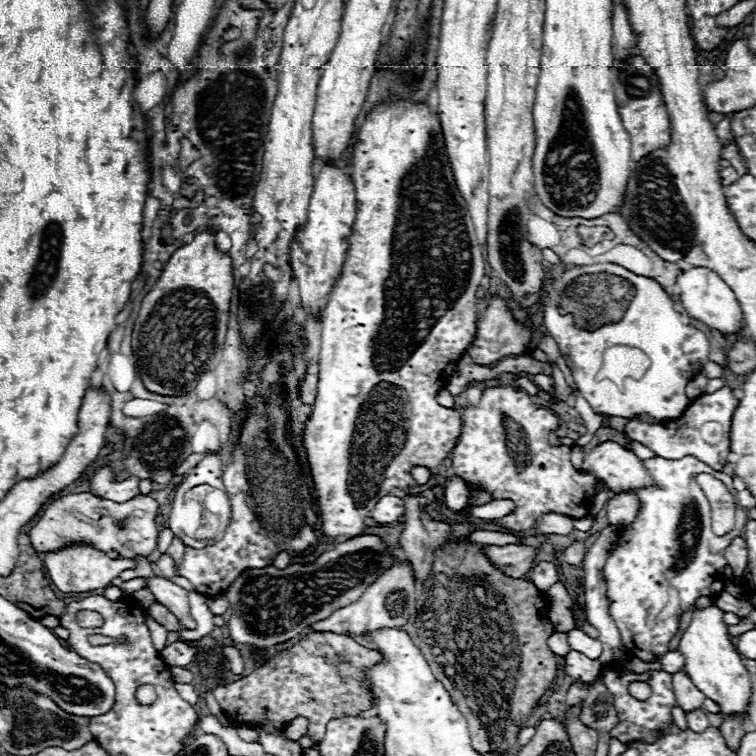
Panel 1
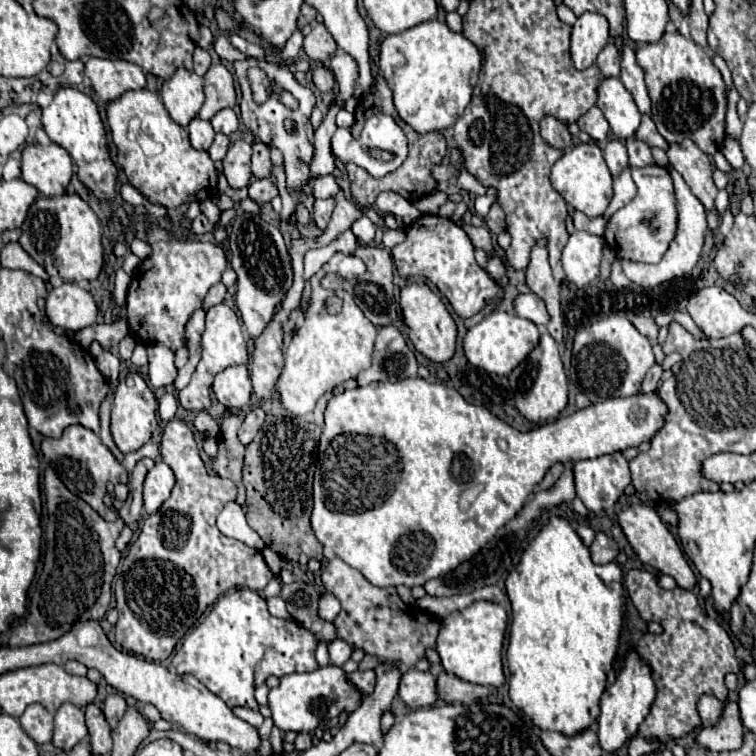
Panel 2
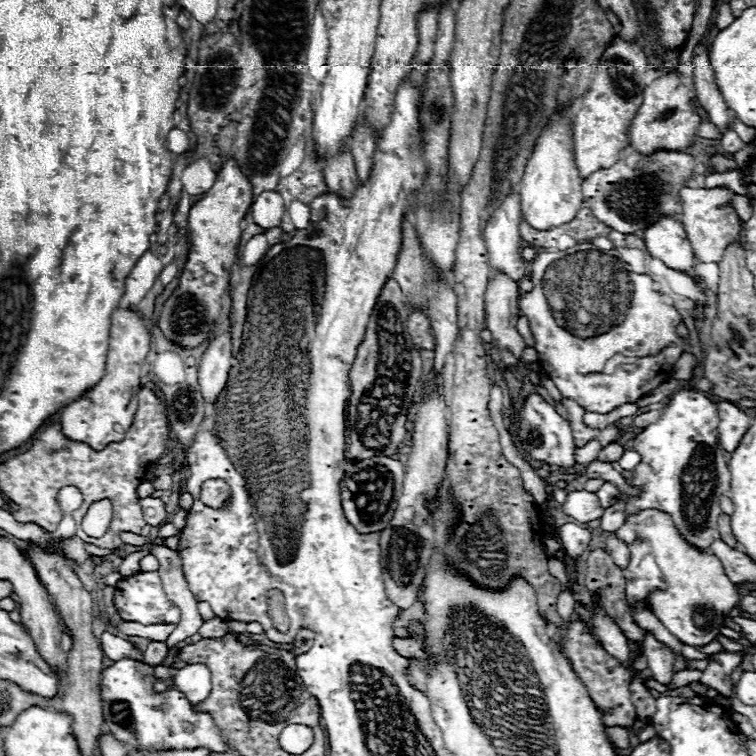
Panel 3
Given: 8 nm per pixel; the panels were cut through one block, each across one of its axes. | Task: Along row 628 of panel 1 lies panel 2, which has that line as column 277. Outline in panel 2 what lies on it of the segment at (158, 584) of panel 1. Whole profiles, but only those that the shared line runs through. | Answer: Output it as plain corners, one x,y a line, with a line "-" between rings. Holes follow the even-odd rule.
270,178
256,180
254,184
250,184
250,198
256,200
258,204
262,204
262,202
270,202
276,194
278,194
278,188
270,182

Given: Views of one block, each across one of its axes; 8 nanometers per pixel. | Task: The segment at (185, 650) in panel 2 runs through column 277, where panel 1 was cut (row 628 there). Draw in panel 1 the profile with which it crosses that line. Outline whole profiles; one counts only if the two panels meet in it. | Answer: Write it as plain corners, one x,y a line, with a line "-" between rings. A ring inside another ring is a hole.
656,456
654,460
644,460
644,464
646,464
648,472
652,474
656,486
636,492
636,496
642,502
640,514
636,516
634,524
624,526
624,530
620,532
620,540
618,540
616,548
610,552
610,556
602,568
602,574
604,574
604,582
608,586
610,616
614,618
614,624
620,630
624,646
630,656
642,658
646,662
646,656
640,656
640,654
644,651
648,652
648,650
642,648
640,636
648,624
650,600
660,600
660,608
664,608
664,604
668,600
668,588
712,588
714,592
721,592
725,586
726,558
724,558
724,548
730,544
730,540
734,536
742,534
742,528
744,528
748,516
746,516
746,510
740,504
736,504
734,530
730,530
724,536
716,536
710,526
710,504
708,504
704,492
700,490
700,486
696,484
696,474
708,472
708,474
716,476
718,480
722,480
724,486
728,486
728,490
732,490
732,478
712,470
708,464
702,464
694,456
684,456
680,460
662,460

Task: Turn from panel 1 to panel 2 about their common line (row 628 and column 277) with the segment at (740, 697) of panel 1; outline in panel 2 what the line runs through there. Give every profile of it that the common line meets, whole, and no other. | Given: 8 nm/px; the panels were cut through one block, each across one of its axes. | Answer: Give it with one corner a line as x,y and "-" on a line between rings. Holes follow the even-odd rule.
326,666
326,668
318,668
310,674
282,676
278,688
272,688
268,694
268,708
272,712
274,724
282,732
288,732
288,730
314,732
324,718
328,718
328,720
338,718
338,714
344,710
348,714
354,712
354,706
358,706
360,700
362,700
362,696
358,694
358,690
354,690
350,686
342,668

